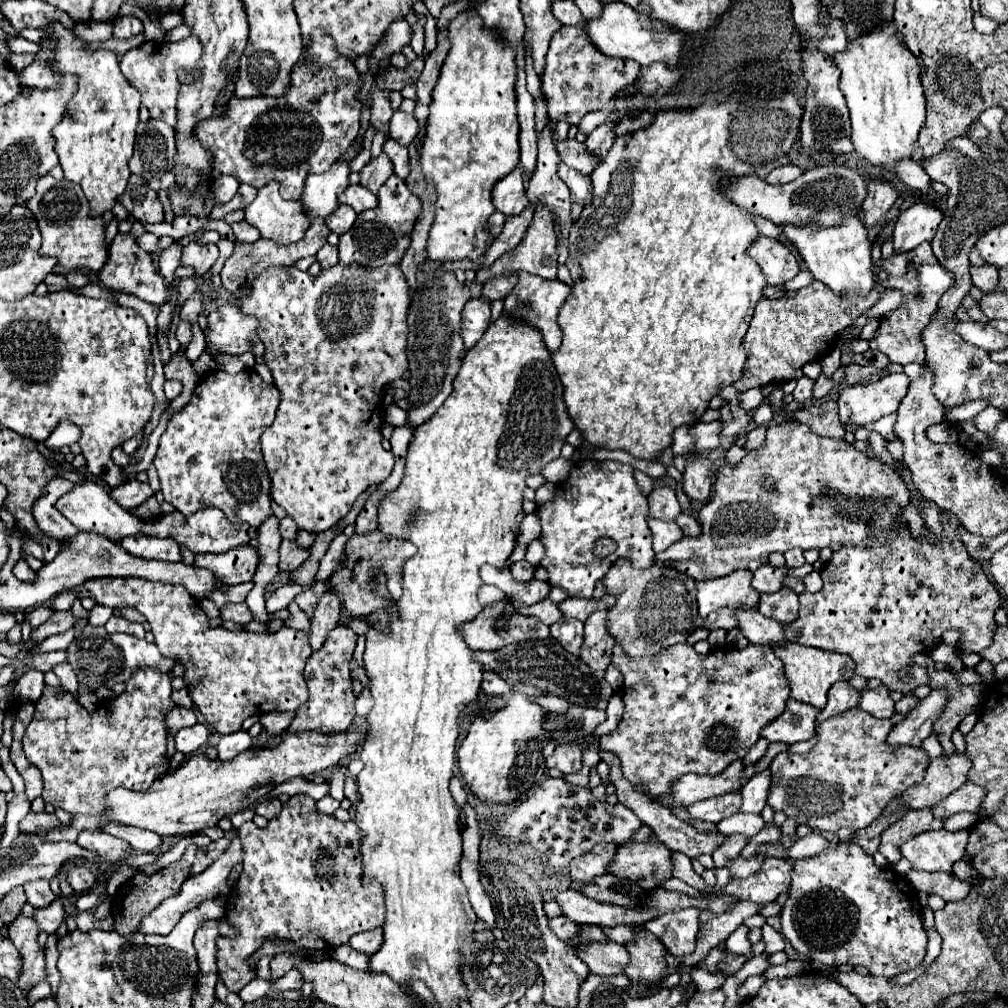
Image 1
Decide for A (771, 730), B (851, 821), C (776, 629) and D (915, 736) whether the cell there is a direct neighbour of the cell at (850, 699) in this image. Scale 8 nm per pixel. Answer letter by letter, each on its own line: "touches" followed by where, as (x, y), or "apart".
A: touches (816, 717)
B: touches (837, 714)
C: apart
D: apart

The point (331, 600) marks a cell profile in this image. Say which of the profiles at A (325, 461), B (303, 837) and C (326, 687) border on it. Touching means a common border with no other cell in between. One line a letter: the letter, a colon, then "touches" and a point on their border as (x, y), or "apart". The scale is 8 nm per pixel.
A: apart
B: apart
C: touches (326, 638)

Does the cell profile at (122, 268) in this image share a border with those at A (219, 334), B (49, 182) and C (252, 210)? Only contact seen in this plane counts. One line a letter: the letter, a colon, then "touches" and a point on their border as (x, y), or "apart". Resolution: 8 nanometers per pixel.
A: apart
B: touches (105, 263)
C: apart

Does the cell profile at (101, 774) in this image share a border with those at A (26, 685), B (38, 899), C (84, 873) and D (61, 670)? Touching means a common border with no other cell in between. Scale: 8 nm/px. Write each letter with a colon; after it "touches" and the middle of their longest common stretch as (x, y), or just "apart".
A: touches (41, 694)
B: apart
C: apart
D: touches (70, 692)

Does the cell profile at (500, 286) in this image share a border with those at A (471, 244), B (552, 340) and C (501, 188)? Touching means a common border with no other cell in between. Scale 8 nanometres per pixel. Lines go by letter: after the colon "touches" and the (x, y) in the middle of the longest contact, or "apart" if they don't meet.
A: apart
B: touches (514, 286)
C: apart

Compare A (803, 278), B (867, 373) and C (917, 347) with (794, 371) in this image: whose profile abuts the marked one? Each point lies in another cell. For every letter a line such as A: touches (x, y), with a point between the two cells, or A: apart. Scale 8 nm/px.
A: touches (804, 286)
B: apart
C: touches (880, 284)

